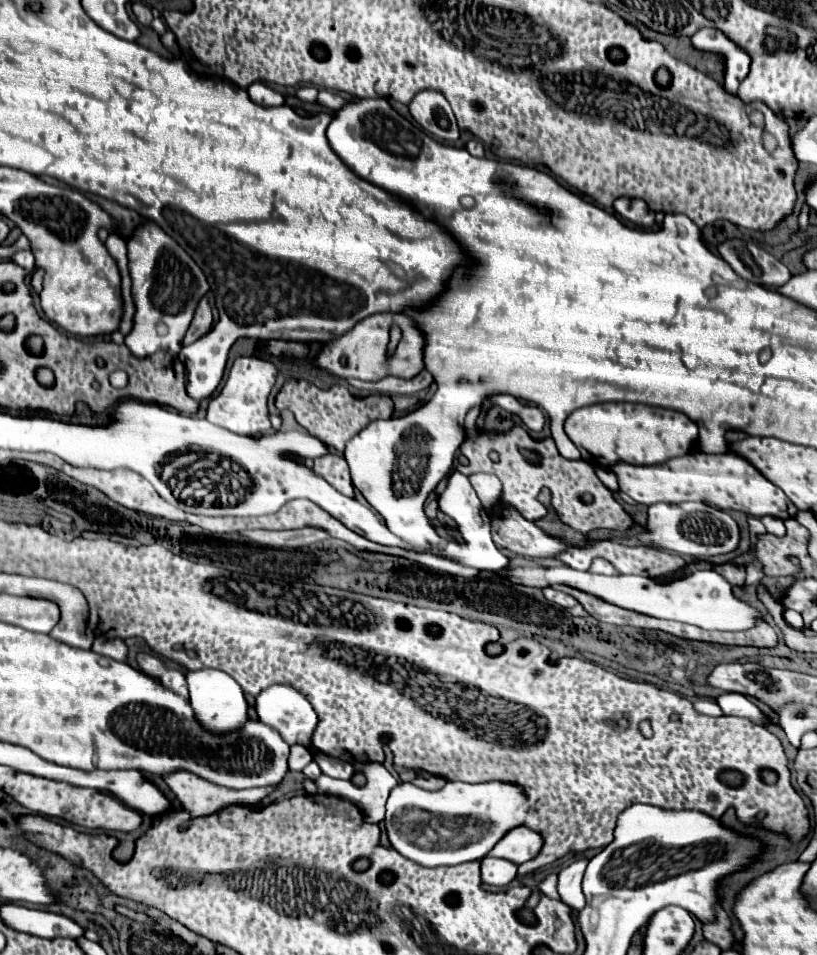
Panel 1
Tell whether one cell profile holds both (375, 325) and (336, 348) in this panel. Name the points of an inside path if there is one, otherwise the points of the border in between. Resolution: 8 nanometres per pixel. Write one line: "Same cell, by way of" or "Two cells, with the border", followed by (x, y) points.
Same cell, by way of (356, 337)

